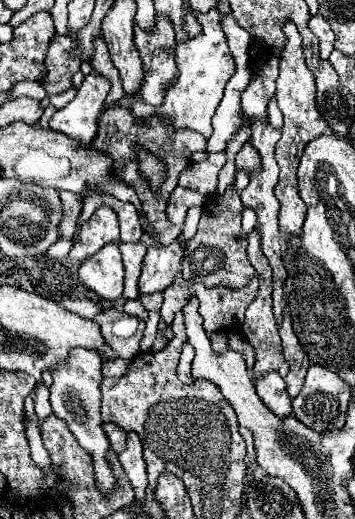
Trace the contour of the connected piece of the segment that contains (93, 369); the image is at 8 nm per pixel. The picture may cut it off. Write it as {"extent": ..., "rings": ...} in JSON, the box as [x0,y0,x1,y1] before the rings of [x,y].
{"extent":[51,347,115,493],"rings":[[[77,347],[77,349],[71,349],[69,351],[69,357],[55,365],[53,371],[53,385],[51,385],[51,407],[53,407],[53,413],[57,417],[61,417],[67,427],[71,429],[71,433],[75,435],[75,439],[79,441],[79,445],[91,453],[93,457],[93,463],[95,463],[95,481],[97,481],[97,487],[103,491],[103,493],[109,493],[113,491],[115,487],[115,479],[111,475],[111,467],[105,459],[105,453],[109,451],[109,439],[105,439],[105,433],[101,431],[101,413],[99,413],[99,405],[101,405],[101,357],[95,349],[83,349],[83,347]]]}

